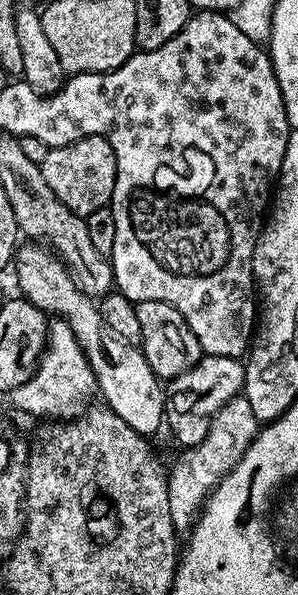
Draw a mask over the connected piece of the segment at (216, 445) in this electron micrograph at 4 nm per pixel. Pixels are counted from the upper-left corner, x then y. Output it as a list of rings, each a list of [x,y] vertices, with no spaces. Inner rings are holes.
[[[237,397],[218,409],[210,429],[200,438],[199,443],[179,452],[181,455],[177,457],[176,464],[167,472],[170,517],[177,532],[188,533],[193,530],[204,500],[232,472],[234,465],[252,444],[257,430],[258,421],[254,417],[254,409],[250,409],[250,401]]]

